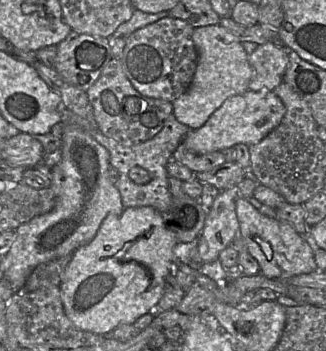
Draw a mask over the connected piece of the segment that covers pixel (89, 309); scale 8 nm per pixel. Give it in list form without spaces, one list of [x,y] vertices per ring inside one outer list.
[[[128,207],[125,208],[120,215],[108,214],[102,221],[96,236],[90,242],[79,247],[72,254],[71,261],[63,273],[59,288],[66,316],[77,328],[81,330],[95,334],[105,334],[112,331],[119,325],[134,324],[134,322],[141,316],[153,312],[162,297],[165,278],[172,271],[172,268],[175,265],[175,247],[177,243],[178,241],[174,232],[165,225],[162,214],[153,207]]]

